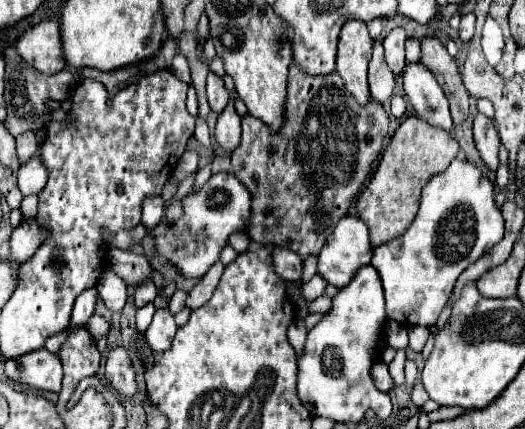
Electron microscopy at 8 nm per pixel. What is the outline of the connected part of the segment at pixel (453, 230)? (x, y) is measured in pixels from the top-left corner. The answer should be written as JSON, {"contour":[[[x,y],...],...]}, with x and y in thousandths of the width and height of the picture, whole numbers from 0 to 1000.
{"contour":[[[865,371],[846,403],[827,408],[808,431],[800,492],[781,534],[766,552],[728,566],[724,576],[712,580],[709,618],[716,622],[731,664],[739,744],[766,758],[804,758],[804,762],[827,758],[857,692],[857,678],[872,641],[891,618],[907,613],[918,594],[926,594],[956,552],[960,552],[960,510],[941,473],[941,436],[933,417],[907,385]]]}

